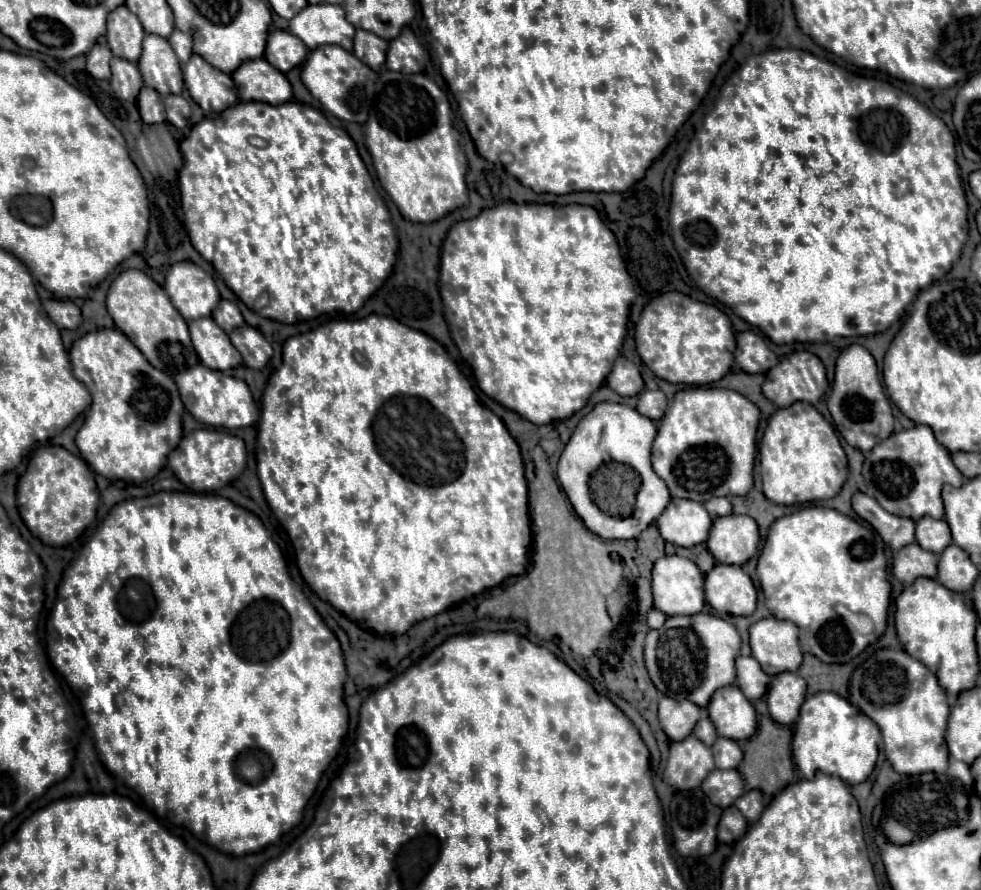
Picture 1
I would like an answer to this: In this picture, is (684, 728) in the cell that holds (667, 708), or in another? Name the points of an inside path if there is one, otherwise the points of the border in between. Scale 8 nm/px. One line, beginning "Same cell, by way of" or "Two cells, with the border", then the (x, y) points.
Same cell, by way of (671, 728)

